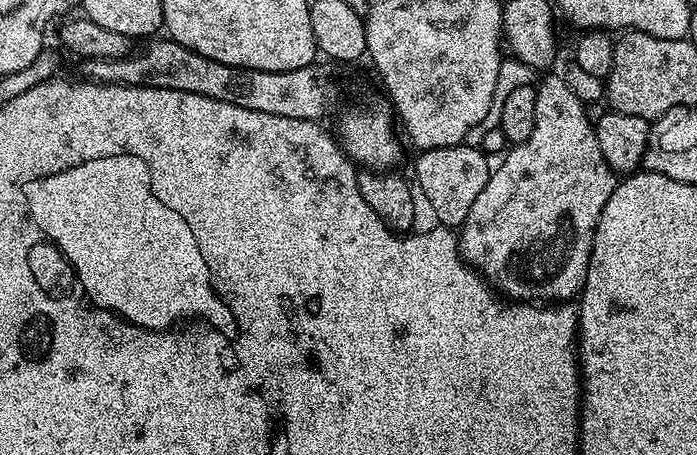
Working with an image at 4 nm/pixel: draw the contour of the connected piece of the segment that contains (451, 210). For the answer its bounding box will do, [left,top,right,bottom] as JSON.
[414,142,492,230]

